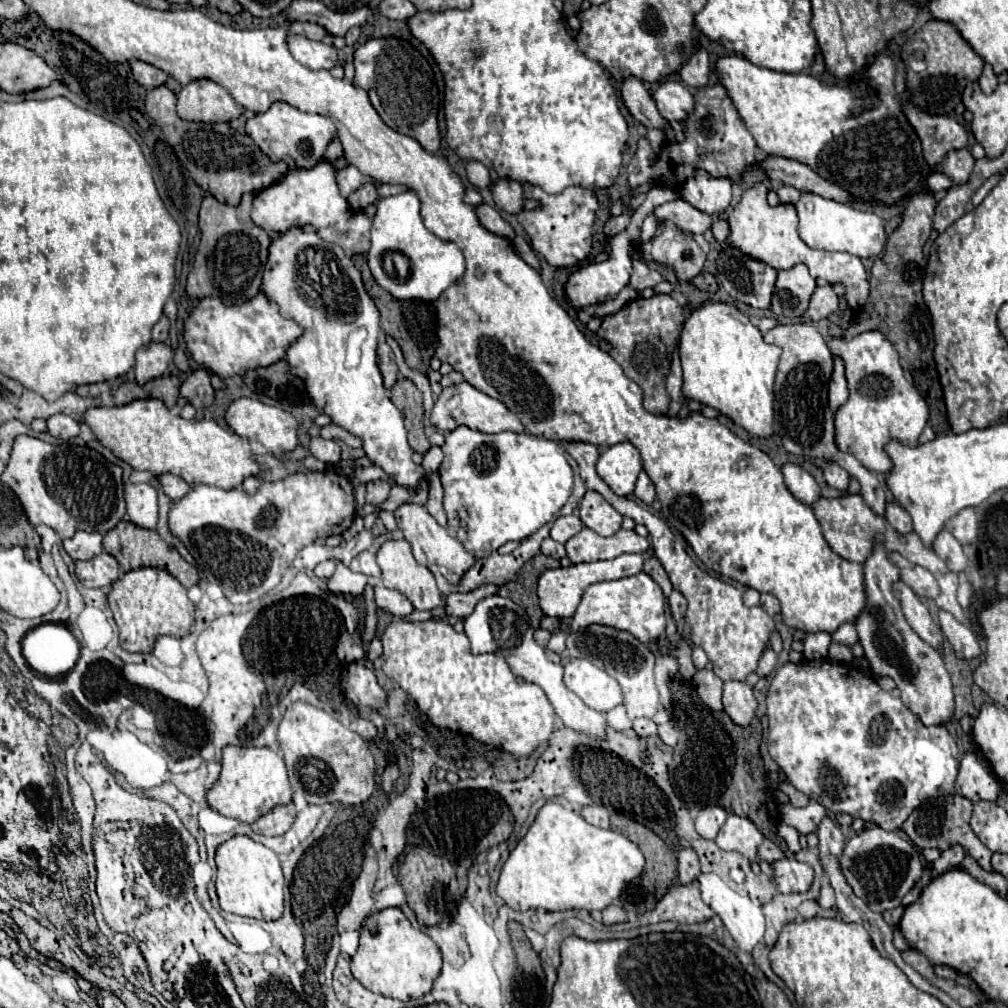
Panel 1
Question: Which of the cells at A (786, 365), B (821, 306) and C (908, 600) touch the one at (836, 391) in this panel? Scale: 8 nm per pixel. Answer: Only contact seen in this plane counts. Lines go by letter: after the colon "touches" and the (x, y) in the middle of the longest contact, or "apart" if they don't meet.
A: touches (828, 387)
B: apart
C: apart

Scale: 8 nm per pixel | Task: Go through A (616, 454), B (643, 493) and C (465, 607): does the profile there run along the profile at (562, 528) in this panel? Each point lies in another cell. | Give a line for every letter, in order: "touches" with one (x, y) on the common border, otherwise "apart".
A: apart
B: apart
C: apart

